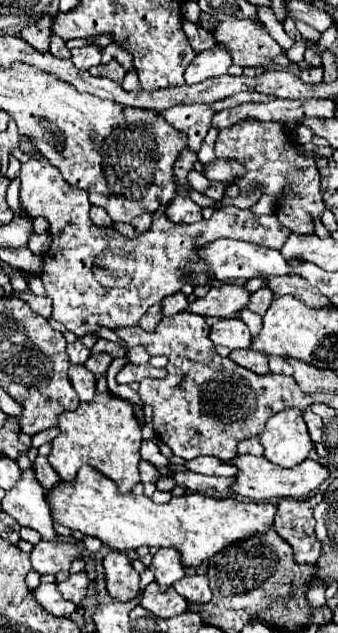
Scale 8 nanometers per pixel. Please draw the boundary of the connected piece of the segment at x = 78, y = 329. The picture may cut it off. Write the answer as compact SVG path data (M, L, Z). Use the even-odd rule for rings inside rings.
M28 160L22 164L20 170L20 204L32 218L46 218L50 222L50 236L52 246L42 256L42 284L46 298L52 302L52 318L66 326L66 330L74 332L78 338L86 334L96 334L96 326L100 328L126 328L136 326L142 314L152 306L160 304L162 298L176 294L184 284L192 282L194 286L208 286L208 282L214 278L214 272L208 268L208 264L198 256L198 250L206 244L214 242L216 238L234 238L234 240L246 240L254 244L262 244L266 248L280 250L286 242L286 236L290 236L290 230L280 224L280 220L272 216L254 216L250 210L240 210L234 206L220 208L212 214L208 220L200 220L198 224L174 224L170 222L164 212L154 212L154 220L148 232L144 232L138 238L124 238L114 228L100 228L92 224L88 216L88 192L74 188L68 184L58 168L52 164L44 164L40 160Z

